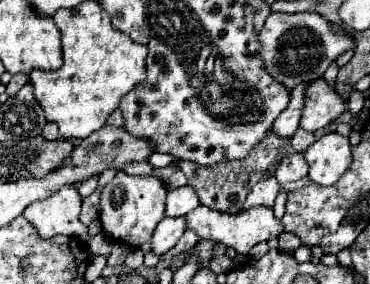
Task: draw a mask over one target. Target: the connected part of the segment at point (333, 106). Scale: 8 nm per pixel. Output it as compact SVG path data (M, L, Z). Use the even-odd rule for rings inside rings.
M318 78L306 90L306 104L302 110L300 126L308 132L316 132L340 118L344 110L346 104L342 96L324 78Z

